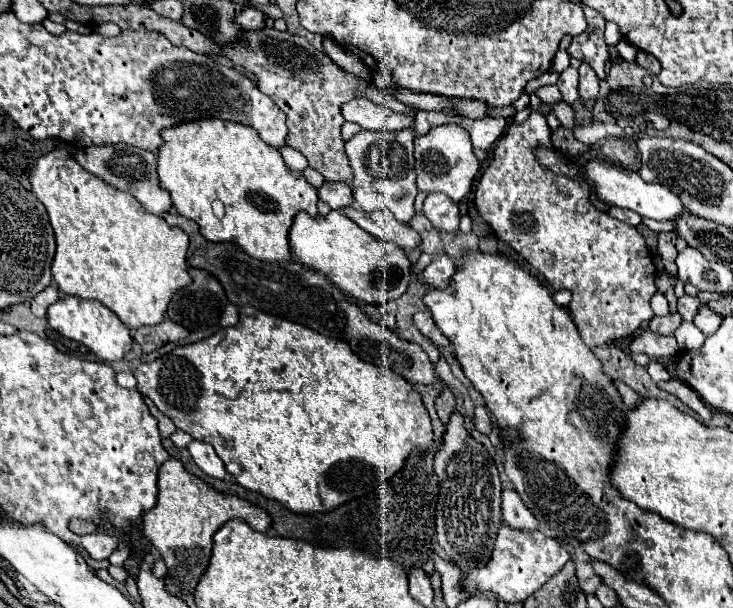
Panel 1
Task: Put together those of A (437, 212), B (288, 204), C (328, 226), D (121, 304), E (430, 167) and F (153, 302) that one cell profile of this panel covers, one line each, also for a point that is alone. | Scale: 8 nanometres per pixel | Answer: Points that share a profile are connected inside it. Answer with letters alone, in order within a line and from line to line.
A
B
C
D F
E

